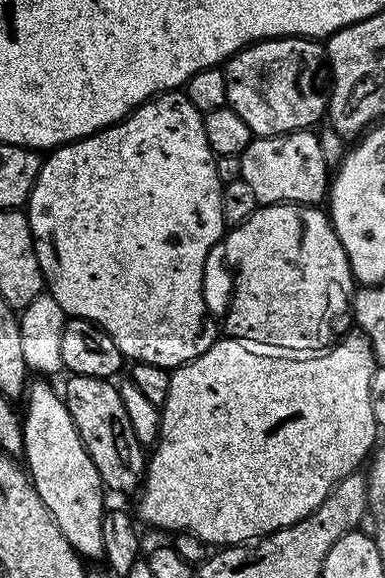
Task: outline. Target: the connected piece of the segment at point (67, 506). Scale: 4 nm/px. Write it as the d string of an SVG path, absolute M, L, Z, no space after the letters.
M30 381L27 386L27 397L24 399L21 431L23 432L24 465L39 492L43 504L55 516L59 532L67 536L67 544L82 559L100 559L103 555L103 516L107 509L106 491L103 483L75 424L71 412L65 407L65 399L48 386L48 381Z

